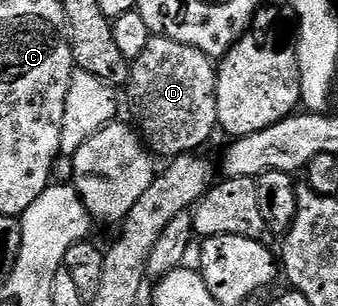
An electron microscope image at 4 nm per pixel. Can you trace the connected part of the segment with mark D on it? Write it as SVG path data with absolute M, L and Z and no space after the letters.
M155 35L142 55L130 62L126 92L131 120L157 158L193 154L211 139L212 132L217 132L216 71L213 58L198 51L198 47L186 47L186 43Z

